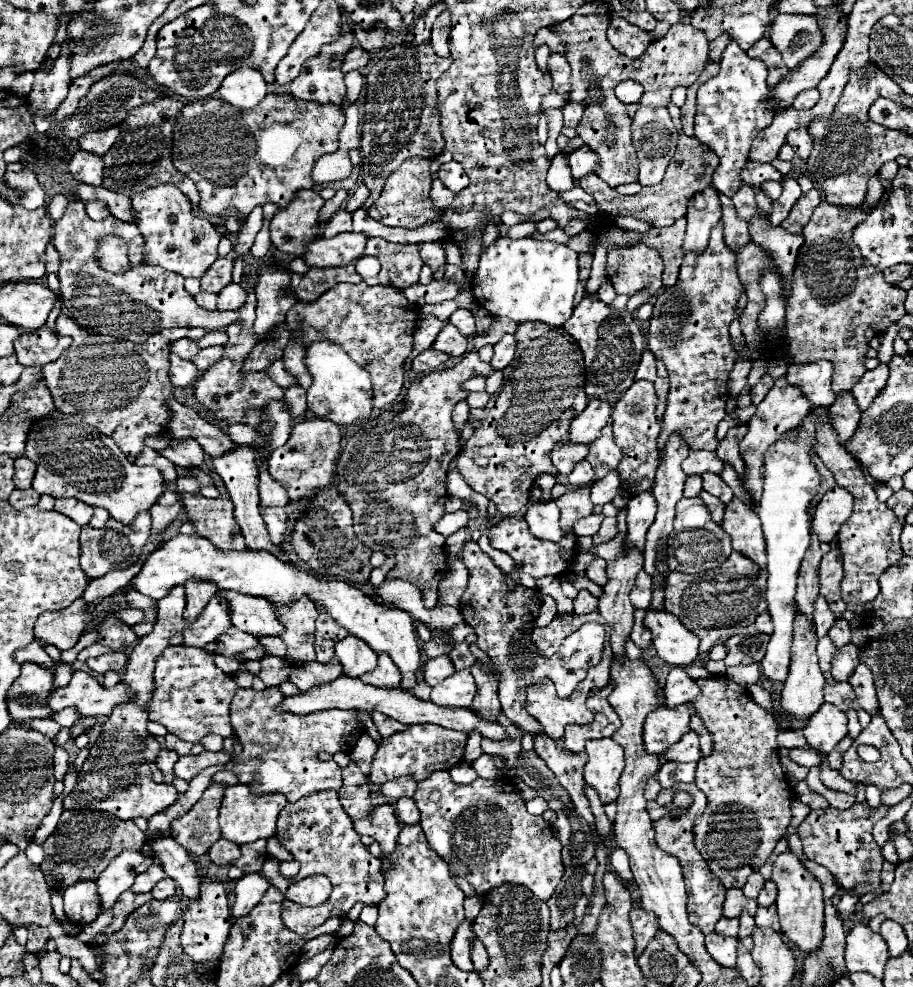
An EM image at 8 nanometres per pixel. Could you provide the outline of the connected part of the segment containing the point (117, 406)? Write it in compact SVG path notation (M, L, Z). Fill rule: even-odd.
M60 314L56 320L58 334L70 336L72 344L52 364L44 366L44 380L48 390L52 392L54 404L64 414L76 414L84 422L96 426L102 434L110 436L118 448L124 452L128 462L134 462L140 450L144 448L144 438L152 434L164 434L168 430L168 422L172 418L172 412L164 406L166 398L172 398L172 384L168 380L168 354L170 354L170 342L162 338L160 334L150 336L144 344L134 342L116 342L112 338L102 338L100 334L92 334L84 328L80 328L72 318L66 314Z

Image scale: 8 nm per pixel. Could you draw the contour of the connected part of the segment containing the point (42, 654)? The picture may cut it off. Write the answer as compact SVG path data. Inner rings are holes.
M34 640L26 648L22 648L20 652L16 652L16 660L20 664L22 662L36 662L42 668L52 668L54 666L54 660L48 656L48 652L44 650L44 644L40 640Z

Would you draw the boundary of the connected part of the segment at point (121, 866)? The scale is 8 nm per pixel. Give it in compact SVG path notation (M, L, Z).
M124 850L110 862L110 866L96 880L100 902L104 904L104 914L100 914L100 920L96 920L96 924L88 924L88 928L82 928L80 942L90 944L92 938L100 934L108 922L112 922L112 904L118 900L118 896L124 890L132 886L136 876L146 872L152 864L154 860L142 854L140 850Z

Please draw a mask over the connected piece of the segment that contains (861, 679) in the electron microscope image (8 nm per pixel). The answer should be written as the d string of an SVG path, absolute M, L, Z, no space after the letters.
M860 664L854 670L854 674L848 678L848 682L854 688L856 700L860 702L860 706L870 714L876 716L880 714L878 710L878 702L876 702L876 688L874 678L870 668L866 664Z

